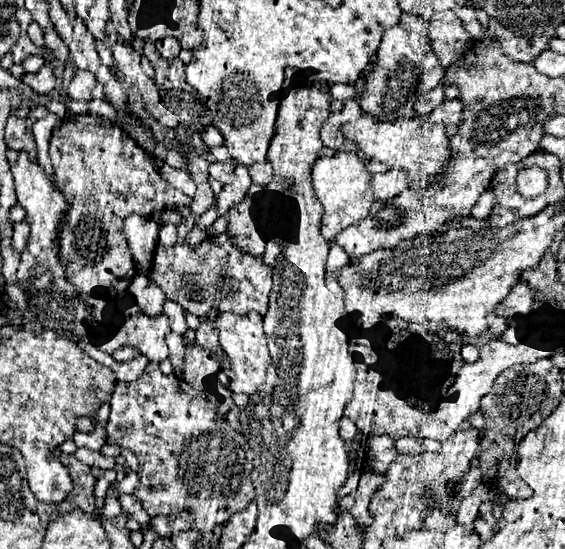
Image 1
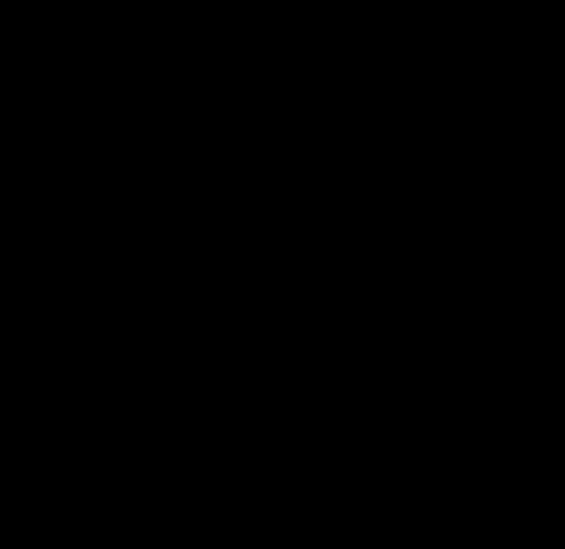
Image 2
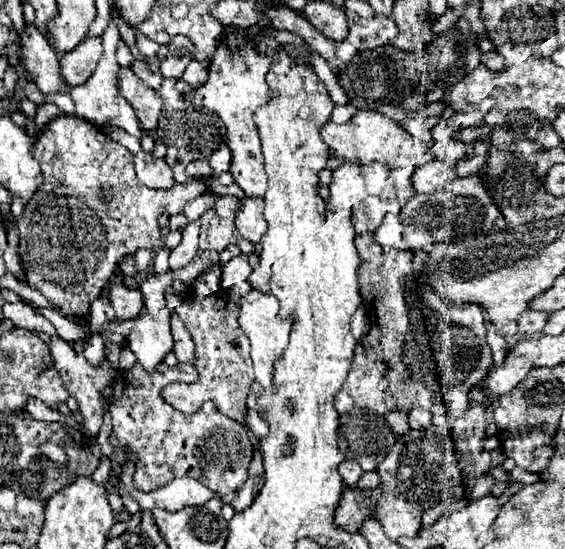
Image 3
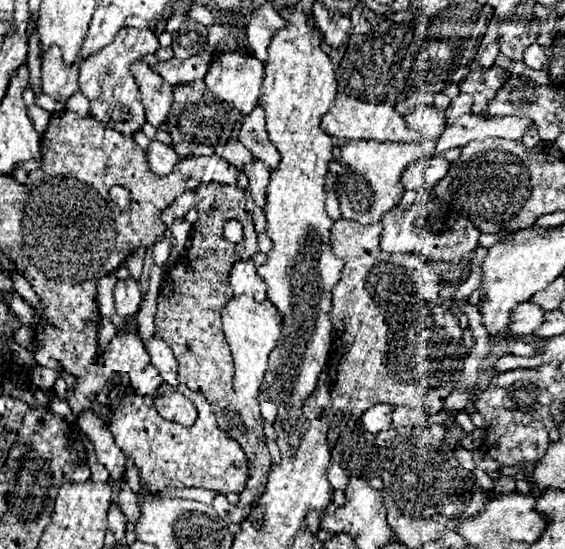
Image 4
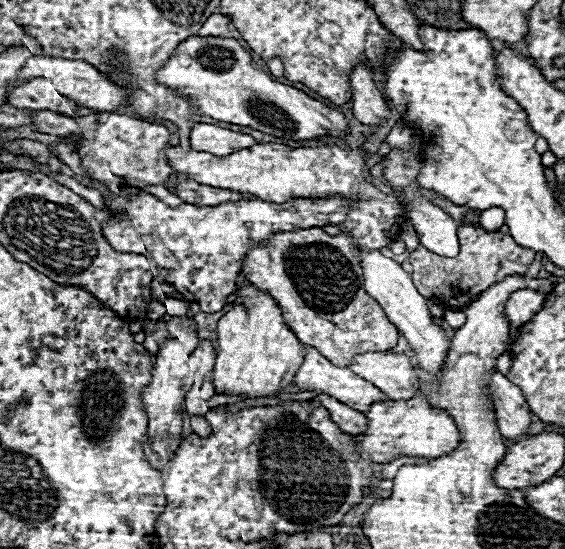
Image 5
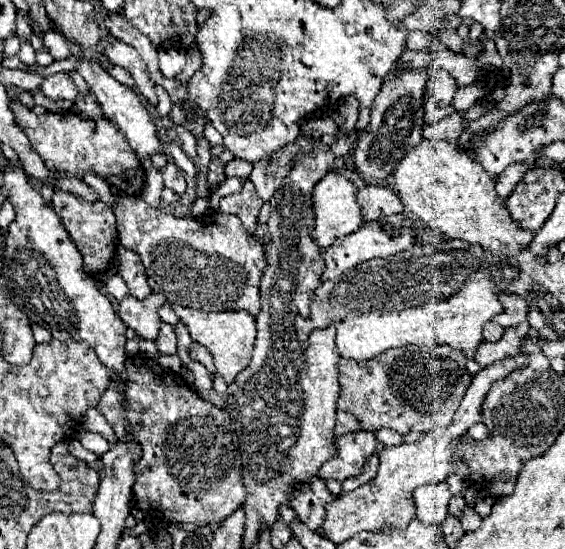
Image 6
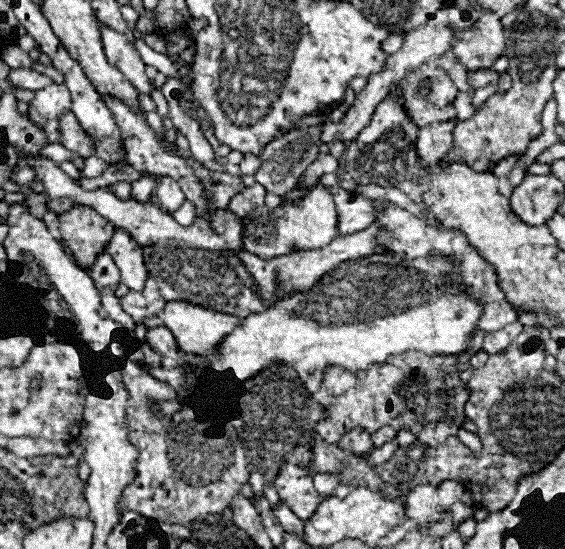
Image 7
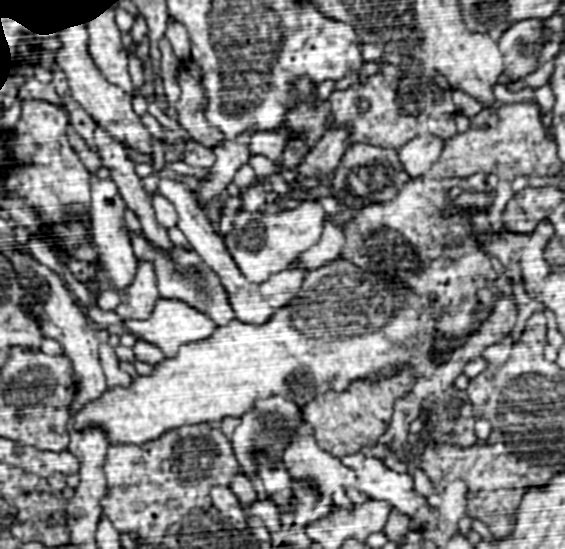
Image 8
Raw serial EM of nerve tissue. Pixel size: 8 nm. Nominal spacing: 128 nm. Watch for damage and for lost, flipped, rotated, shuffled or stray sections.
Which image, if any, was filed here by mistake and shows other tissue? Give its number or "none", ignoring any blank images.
5

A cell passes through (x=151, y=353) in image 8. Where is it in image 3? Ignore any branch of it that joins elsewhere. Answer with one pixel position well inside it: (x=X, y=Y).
(x=184, y=347)

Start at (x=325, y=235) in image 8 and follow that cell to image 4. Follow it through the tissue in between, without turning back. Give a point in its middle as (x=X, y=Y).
(x=420, y=177)

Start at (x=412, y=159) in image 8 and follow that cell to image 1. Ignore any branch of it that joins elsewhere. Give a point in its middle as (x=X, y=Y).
(x=450, y=114)

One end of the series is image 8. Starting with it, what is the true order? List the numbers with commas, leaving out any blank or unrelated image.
8, 7, 6, 1, 3, 4

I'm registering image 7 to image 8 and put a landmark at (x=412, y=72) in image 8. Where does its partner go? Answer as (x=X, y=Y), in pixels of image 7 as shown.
(x=419, y=64)

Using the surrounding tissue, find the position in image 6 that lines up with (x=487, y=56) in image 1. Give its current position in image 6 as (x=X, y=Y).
(x=497, y=66)

